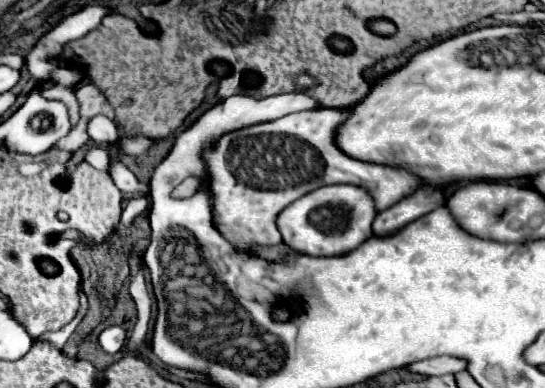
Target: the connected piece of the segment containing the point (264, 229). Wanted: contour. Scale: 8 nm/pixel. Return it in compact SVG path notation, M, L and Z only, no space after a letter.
M310 109L288 113L278 121L236 129L218 137L212 147L202 151L208 183L214 193L216 227L240 251L250 253L250 245L280 245L276 229L278 213L302 195L332 183L364 187L376 201L376 209L400 201L418 187L418 177L398 169L346 157L336 145L336 127L346 119L342 109Z

